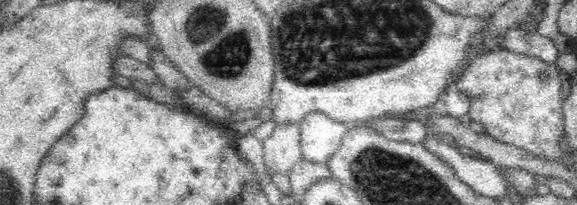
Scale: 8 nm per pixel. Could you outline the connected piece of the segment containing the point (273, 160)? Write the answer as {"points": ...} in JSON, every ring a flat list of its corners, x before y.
{"points":[[299,123,276,125,263,141,263,158,267,171,289,176,301,155,301,126]]}

